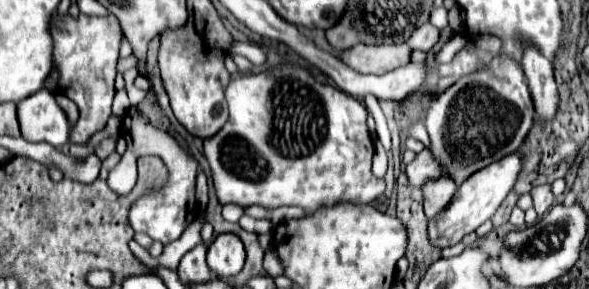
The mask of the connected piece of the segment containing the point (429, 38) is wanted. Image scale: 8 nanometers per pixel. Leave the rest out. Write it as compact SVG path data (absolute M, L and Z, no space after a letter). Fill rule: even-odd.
M423 23L419 25L407 39L405 43L411 49L419 49L419 51L429 51L439 39L439 29L435 29L431 23Z

